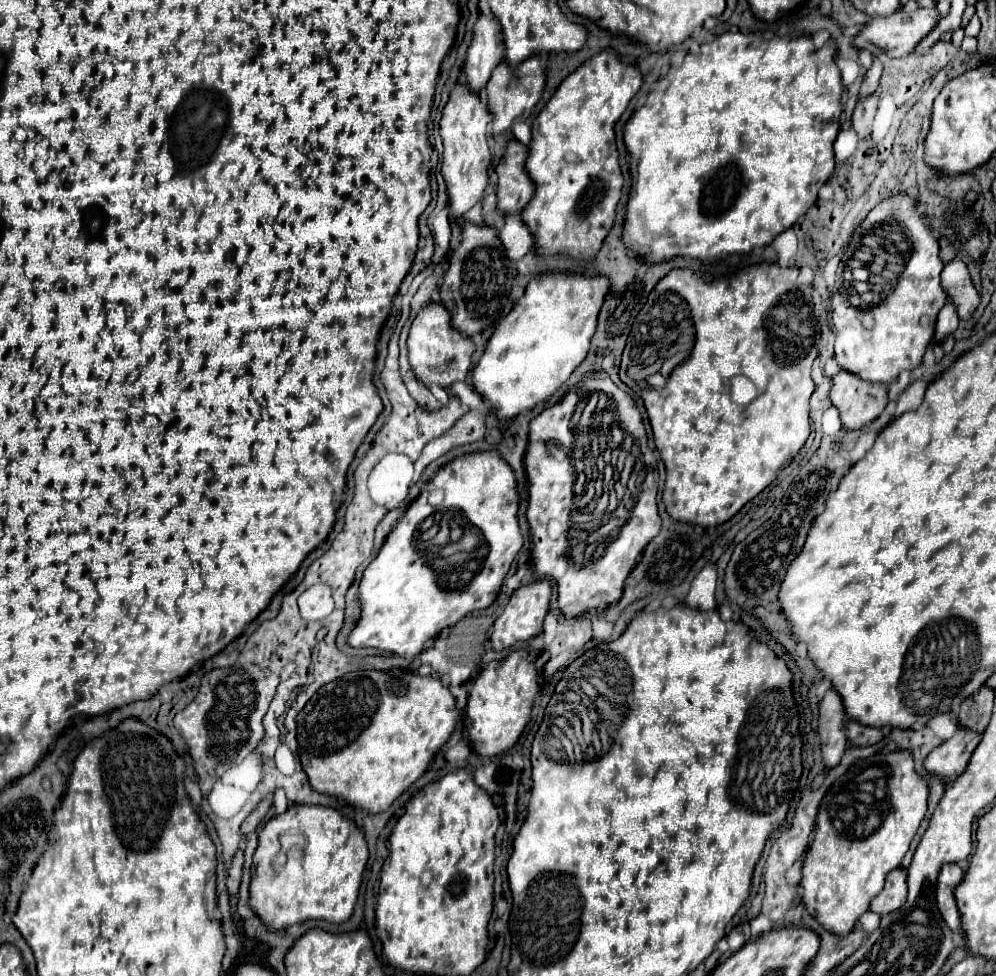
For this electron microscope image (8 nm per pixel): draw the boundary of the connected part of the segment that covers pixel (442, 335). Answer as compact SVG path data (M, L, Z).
M428 301L420 313L416 315L412 327L410 327L410 337L408 337L408 359L410 365L416 373L416 377L424 385L440 385L440 387L450 387L456 381L464 381L470 367L472 367L472 353L476 345L468 335L460 335L454 331L450 319L448 319L448 309L440 301Z

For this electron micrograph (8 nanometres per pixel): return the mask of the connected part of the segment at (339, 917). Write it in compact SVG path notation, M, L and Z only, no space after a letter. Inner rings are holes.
M290 805L286 813L272 817L258 835L258 849L254 853L250 869L252 879L250 879L248 905L260 917L264 927L270 931L284 931L294 923L310 919L342 923L352 915L352 909L356 905L366 861L368 861L368 845L362 829L358 829L352 821L342 817L336 809L322 805ZM282 837L290 837L290 847L286 849L286 865L276 869L272 867L272 859L282 851Z

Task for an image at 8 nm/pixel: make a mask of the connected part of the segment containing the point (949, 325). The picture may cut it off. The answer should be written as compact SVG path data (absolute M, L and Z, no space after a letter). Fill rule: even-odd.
M946 303L944 309L938 313L938 321L936 321L936 331L934 331L932 345L944 341L944 339L946 339L948 335L952 335L956 329L958 329L958 315L956 315L956 309L954 309L952 303Z

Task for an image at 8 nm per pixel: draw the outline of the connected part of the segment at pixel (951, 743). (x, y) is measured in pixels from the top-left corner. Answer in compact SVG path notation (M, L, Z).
M958 729L952 739L936 747L926 759L924 759L924 769L942 779L946 785L952 781L952 777L960 775L974 751L974 747L980 743L980 735L974 731Z

